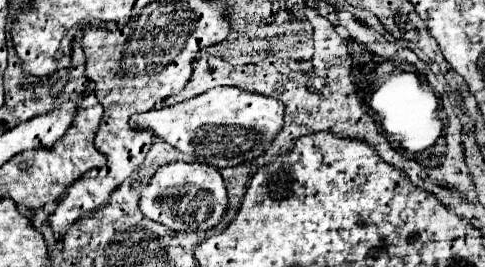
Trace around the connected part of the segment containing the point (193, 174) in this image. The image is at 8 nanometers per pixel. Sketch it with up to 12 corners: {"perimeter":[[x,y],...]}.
{"perimeter":[[161,166],[141,212],[173,230],[211,230],[225,214],[217,168]]}

